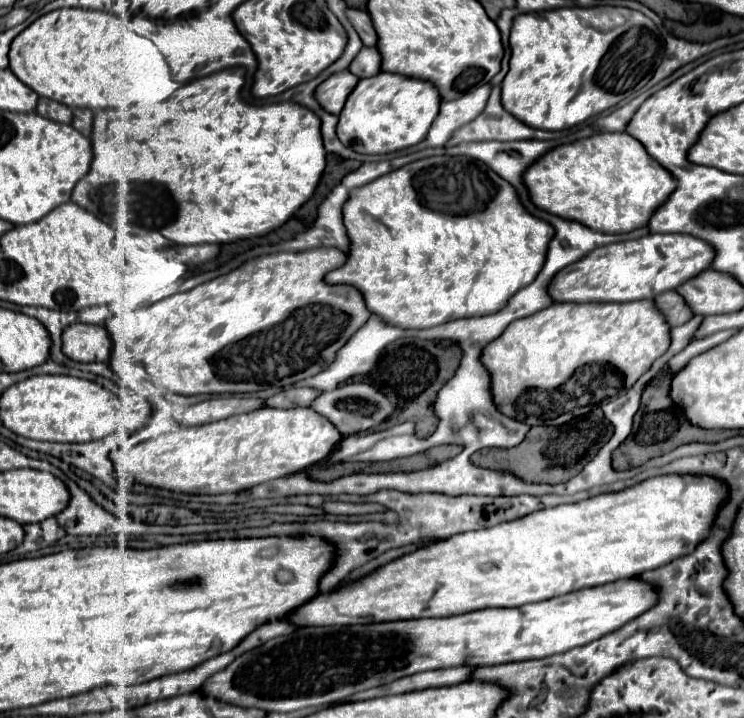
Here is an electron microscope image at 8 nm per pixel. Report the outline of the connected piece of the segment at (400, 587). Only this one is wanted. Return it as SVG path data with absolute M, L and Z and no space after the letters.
M664 474L664 476L656 476L656 478L648 478L644 482L638 482L636 486L624 488L620 492L610 492L610 494L598 494L586 500L580 500L576 504L562 504L562 506L554 506L554 508L544 508L544 510L536 510L532 514L526 514L524 518L512 520L512 522L504 522L498 524L494 528L486 528L486 530L476 530L476 532L464 532L460 536L452 536L446 540L440 540L436 544L418 548L412 554L406 554L382 568L378 568L376 572L372 572L370 576L334 590L332 594L318 594L314 600L310 600L306 606L300 606L296 610L296 614L292 614L292 618L288 618L290 622L298 624L298 626L334 626L334 624L368 624L372 622L390 622L390 620L402 620L402 618L428 618L428 616L452 616L452 614L462 614L462 612L472 612L472 610L480 610L480 608L518 608L530 602L542 602L542 600L550 600L554 596L562 596L580 588L590 588L590 586L600 586L600 584L608 584L620 578L638 578L640 574L648 572L648 570L656 570L660 566L664 566L666 562L672 562L672 558L682 558L684 554L690 554L696 548L696 542L704 542L704 534L708 534L710 526L712 526L712 518L716 518L716 510L720 510L720 502L724 502L724 486L720 486L720 482L716 482L716 478L706 476L706 474Z

